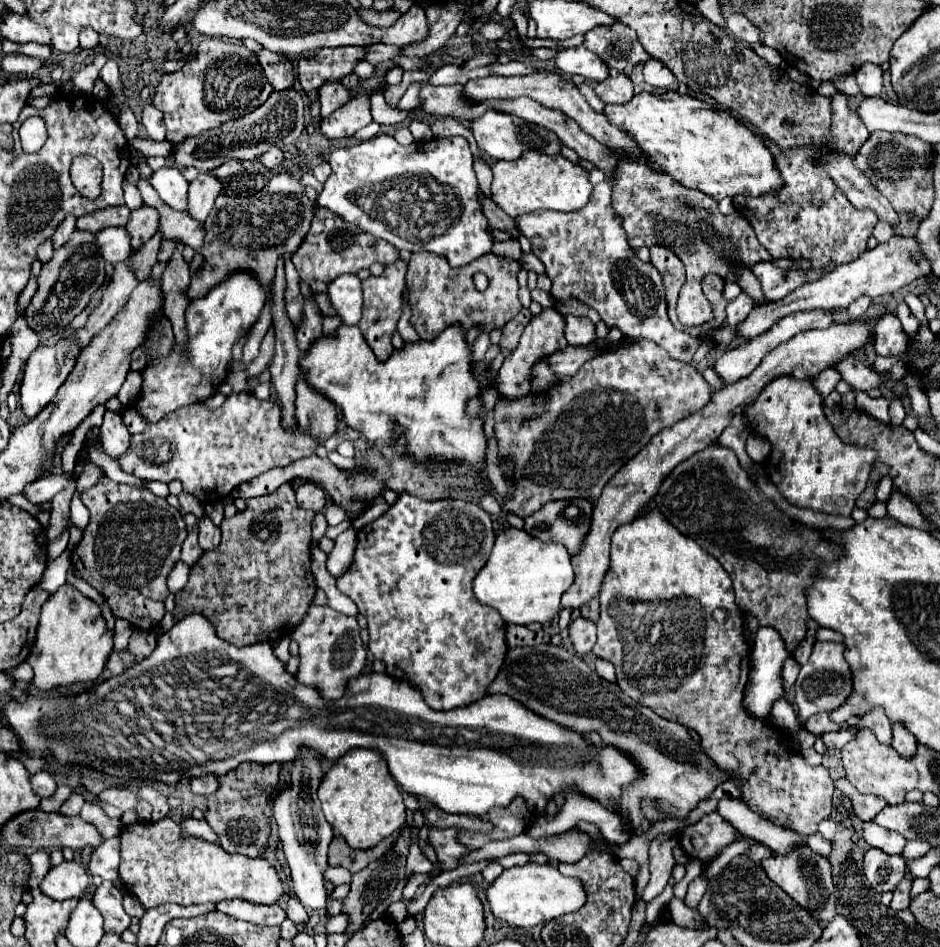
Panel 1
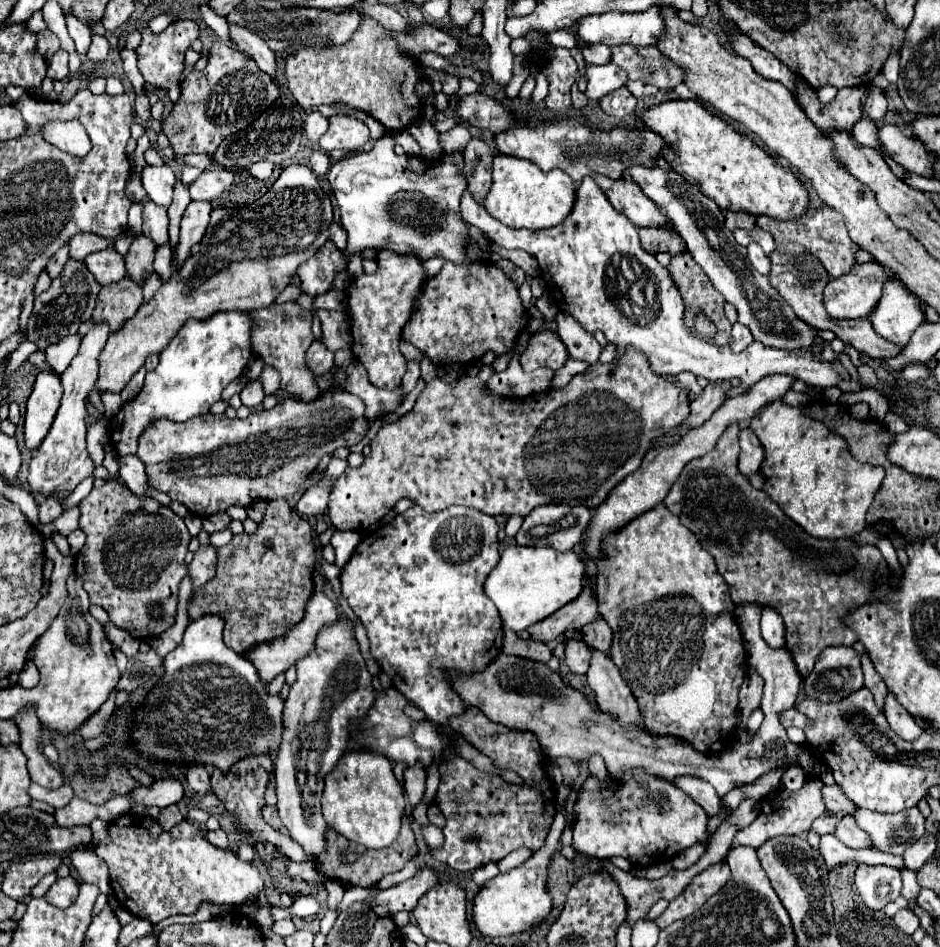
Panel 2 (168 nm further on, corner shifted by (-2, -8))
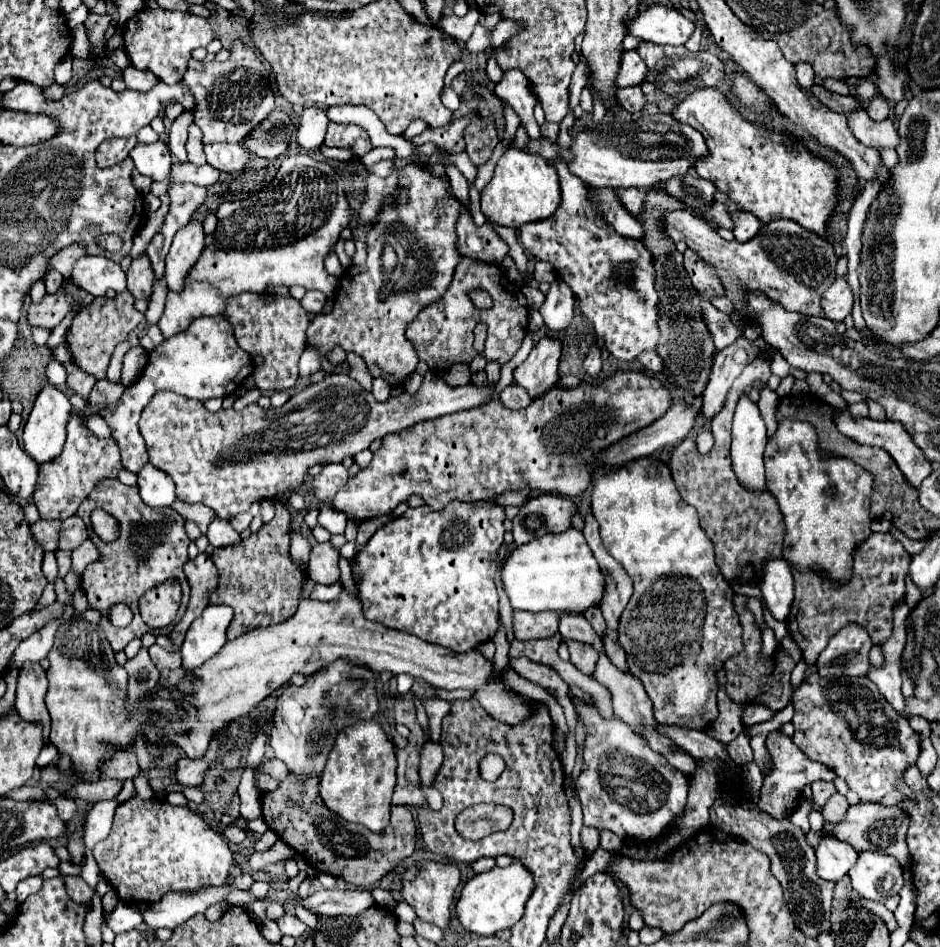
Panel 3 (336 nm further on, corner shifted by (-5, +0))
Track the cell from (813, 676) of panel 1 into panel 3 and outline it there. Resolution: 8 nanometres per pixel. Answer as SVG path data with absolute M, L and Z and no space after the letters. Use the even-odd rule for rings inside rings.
M855 623L843 627L835 637L831 637L829 645L821 651L815 671L821 677L859 677L867 675L869 659L867 653L871 649L871 639L867 631Z

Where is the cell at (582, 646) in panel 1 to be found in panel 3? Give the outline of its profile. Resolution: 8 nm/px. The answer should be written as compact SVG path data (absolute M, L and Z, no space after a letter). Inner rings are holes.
M567 641L569 645L569 653L571 653L571 663L581 671L581 673L587 673L591 675L593 669L595 669L595 663L599 659L597 651L587 645L587 643L579 643L579 641Z

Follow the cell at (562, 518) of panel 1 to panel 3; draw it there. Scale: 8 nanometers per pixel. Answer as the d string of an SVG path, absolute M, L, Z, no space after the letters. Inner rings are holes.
M551 493L537 495L513 519L513 539L517 545L523 545L545 533L563 533L571 529L575 513L579 513L579 507L569 497Z

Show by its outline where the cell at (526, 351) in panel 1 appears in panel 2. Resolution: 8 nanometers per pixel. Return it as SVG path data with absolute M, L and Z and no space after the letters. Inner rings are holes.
M540 331L530 337L530 345L524 351L520 363L524 371L536 371L540 367L560 369L568 361L568 349L560 337L552 331Z

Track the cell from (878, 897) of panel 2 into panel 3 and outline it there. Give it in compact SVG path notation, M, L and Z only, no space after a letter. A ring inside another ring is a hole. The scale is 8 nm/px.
M863 851L857 863L849 869L853 889L871 901L885 903L903 887L903 871L895 857Z

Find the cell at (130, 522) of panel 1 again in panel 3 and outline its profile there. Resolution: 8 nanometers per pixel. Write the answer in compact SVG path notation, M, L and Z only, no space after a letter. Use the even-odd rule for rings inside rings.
M105 479L103 483L99 483L99 487L95 487L95 491L91 491L91 495L79 505L77 515L89 525L89 517L91 517L93 509L103 509L107 513L115 513L115 519L119 523L119 537L111 543L105 543L97 537L97 533L93 529L89 529L89 537L95 543L95 547L99 549L101 557L87 565L87 569L81 577L81 587L87 593L89 605L103 613L101 629L103 629L107 641L111 643L113 651L121 651L131 639L153 631L151 627L147 627L143 623L143 619L139 615L139 607L137 607L139 597L147 589L161 585L163 581L167 581L171 577L179 579L181 587L183 587L181 611L185 609L185 605L189 601L189 583L183 573L183 565L189 561L187 547L189 547L191 539L185 533L185 519L177 511L173 511L171 507L163 507L163 509L147 507L139 497L137 487L127 487L127 485L119 483L117 479ZM117 603L127 603L133 611L133 621L123 629L115 627L109 621L109 617L105 617L105 611L109 611Z

